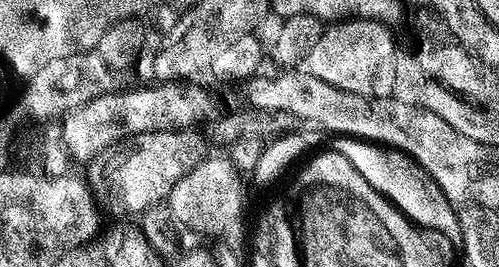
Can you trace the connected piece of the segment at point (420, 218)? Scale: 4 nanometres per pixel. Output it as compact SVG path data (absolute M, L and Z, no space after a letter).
M337 136L335 142L337 142L335 151L343 154L343 158L347 158L347 162L355 165L359 174L363 174L363 178L367 178L367 182L371 182L373 189L386 196L414 224L425 230L434 228L435 231L442 232L453 243L453 246L460 245L461 231L457 221L458 209L450 204L441 187L414 160L410 160L403 152L386 150L376 143L358 140L352 136Z

